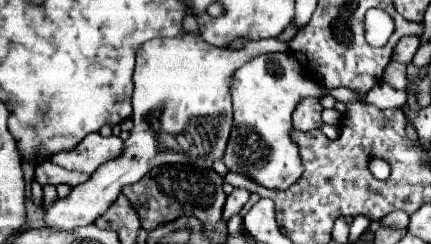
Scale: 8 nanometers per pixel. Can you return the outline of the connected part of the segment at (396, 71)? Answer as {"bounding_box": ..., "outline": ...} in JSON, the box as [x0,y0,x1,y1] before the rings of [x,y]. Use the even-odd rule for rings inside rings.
{"bounding_box":[381,61,407,89],"outline":[[[391,61],[385,69],[385,75],[381,77],[383,83],[391,85],[393,89],[405,89],[407,87],[407,67],[397,63],[397,61]]]}

